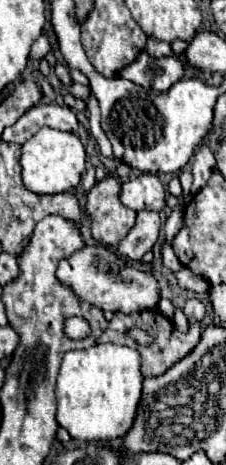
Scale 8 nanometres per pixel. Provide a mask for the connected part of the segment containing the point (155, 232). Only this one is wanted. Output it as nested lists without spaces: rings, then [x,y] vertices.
[[[139,212],[135,228],[121,240],[117,254],[130,260],[141,260],[145,252],[153,248],[159,238],[161,218],[157,212]]]

